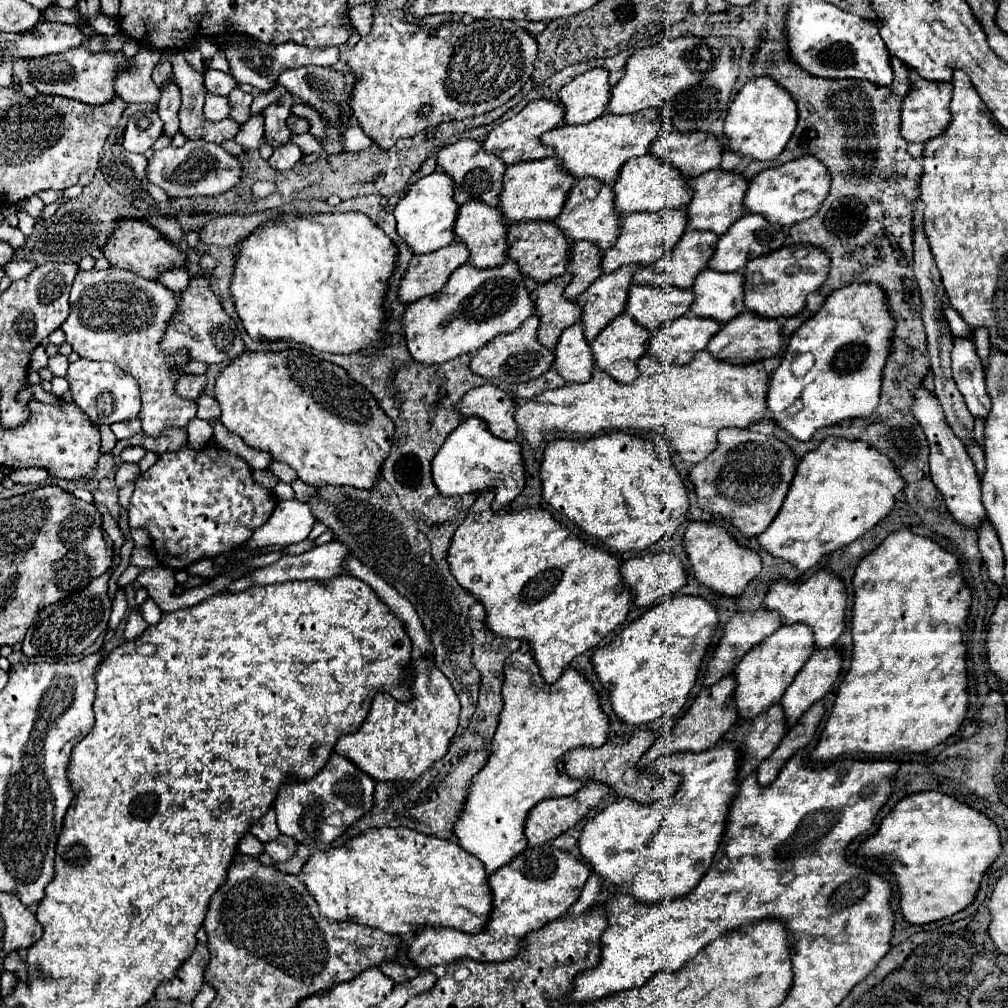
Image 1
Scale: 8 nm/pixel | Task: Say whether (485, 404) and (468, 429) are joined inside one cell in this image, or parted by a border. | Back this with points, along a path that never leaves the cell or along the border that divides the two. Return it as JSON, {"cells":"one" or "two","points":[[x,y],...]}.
{"cells":"two","points":[[462,419],[479,417],[486,424],[488,431],[492,435],[510,441],[518,440]]}

